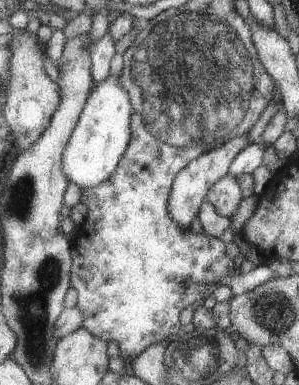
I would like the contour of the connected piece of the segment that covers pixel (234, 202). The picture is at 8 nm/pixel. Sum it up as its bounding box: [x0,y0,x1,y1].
[208,172,243,219]

